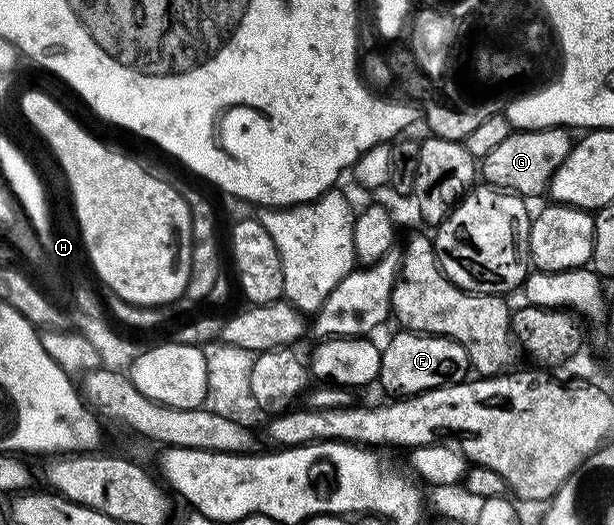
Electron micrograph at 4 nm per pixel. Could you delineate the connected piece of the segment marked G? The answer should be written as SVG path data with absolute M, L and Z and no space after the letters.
M563 127L539 128L535 131L511 131L480 162L480 176L487 184L507 188L524 198L544 194L550 179L573 148L573 141Z

